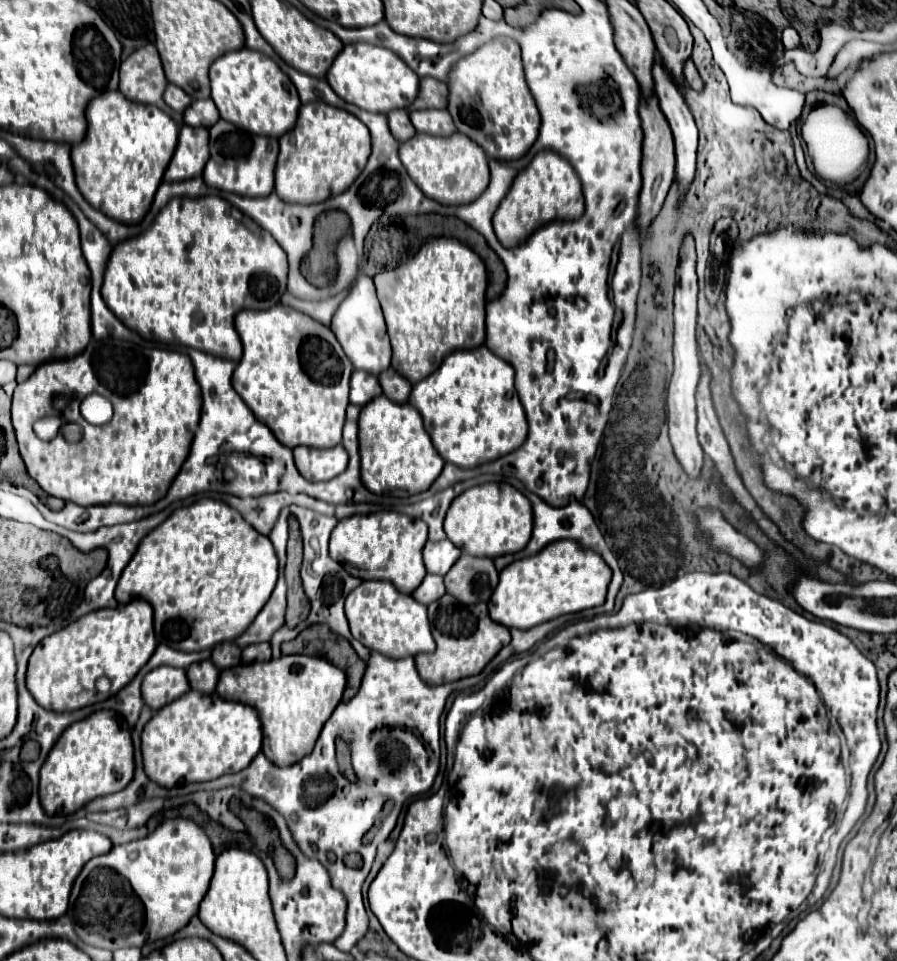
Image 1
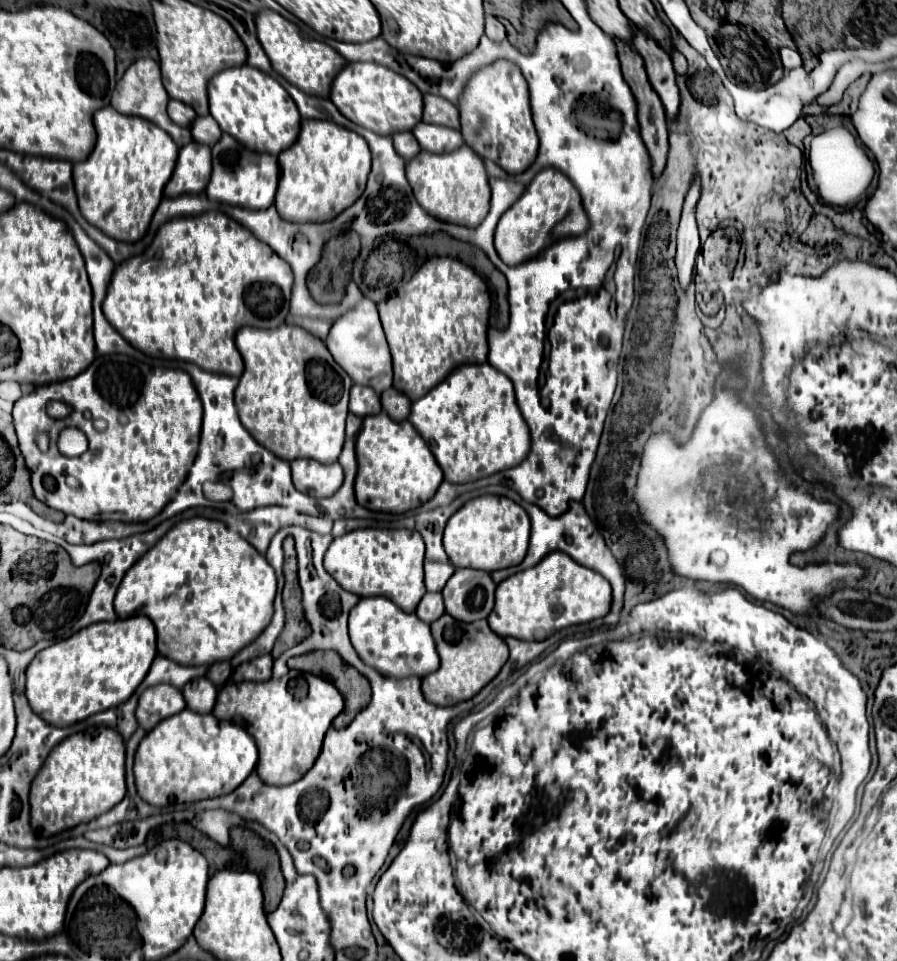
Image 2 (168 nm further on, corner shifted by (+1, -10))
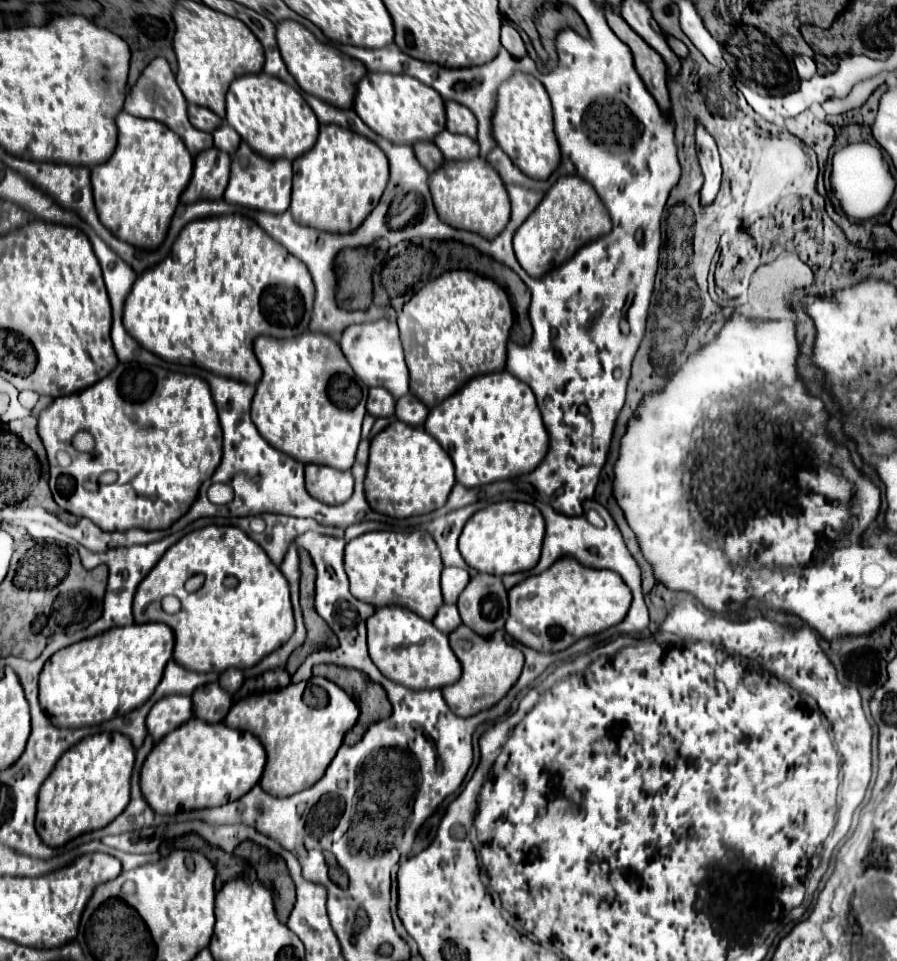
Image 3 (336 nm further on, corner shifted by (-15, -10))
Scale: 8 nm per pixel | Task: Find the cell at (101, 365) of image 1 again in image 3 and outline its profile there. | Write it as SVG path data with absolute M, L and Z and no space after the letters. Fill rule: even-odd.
M118 363L108 377L88 389L54 399L38 415L38 435L48 453L50 489L54 501L76 517L92 519L104 531L128 531L132 527L150 531L168 529L188 511L202 481L214 473L222 459L222 429L208 383L196 375L172 373L162 367L142 363ZM78 431L92 433L92 453L80 453L72 445ZM60 449L72 457L68 467L60 467L56 463L56 453ZM104 471L116 471L118 481L114 485L106 485L106 489L100 489L98 495L88 495L82 483L88 479L92 481L92 477L98 477Z

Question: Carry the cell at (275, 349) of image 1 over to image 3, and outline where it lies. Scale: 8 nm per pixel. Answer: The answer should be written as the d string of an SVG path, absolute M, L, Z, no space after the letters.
M302 333L292 339L276 339L260 335L254 341L254 353L264 369L260 383L256 385L256 395L252 399L252 421L260 435L278 451L294 457L300 463L320 463L332 465L336 469L350 469L356 459L356 449L360 443L360 427L366 413L366 387L356 377L354 369L346 361L340 345L324 333Z

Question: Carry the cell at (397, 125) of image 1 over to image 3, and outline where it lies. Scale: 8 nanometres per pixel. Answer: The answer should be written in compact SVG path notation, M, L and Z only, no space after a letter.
M418 141L414 145L414 153L416 153L418 161L422 163L422 167L430 173L436 171L436 167L440 167L440 163L444 161L442 151L432 141Z

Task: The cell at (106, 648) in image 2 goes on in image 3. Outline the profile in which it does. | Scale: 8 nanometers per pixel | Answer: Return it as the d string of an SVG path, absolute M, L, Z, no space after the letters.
M164 623L114 627L54 653L40 673L40 705L58 727L98 725L140 707L172 659L174 633Z

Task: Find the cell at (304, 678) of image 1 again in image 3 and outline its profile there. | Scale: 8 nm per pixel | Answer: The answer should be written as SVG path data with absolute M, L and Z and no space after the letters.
M310 677L302 683L290 683L284 689L252 693L232 705L224 723L228 727L252 731L268 755L262 775L264 791L270 795L292 795L304 787L312 787L324 775L328 763L334 759L342 737L354 727L358 719L358 705L336 683L324 677Z

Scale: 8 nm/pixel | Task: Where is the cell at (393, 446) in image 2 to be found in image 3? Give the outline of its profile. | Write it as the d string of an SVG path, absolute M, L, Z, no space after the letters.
M390 423L370 443L370 461L366 473L366 499L378 513L406 519L440 509L454 487L454 463L450 455L422 427Z

